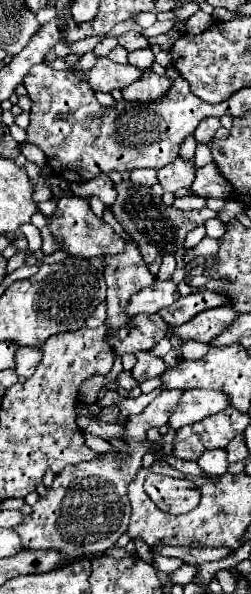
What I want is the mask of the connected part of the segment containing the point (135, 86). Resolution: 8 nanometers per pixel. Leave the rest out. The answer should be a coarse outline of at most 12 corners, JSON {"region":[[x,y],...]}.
{"region":[[145,70],[141,80],[123,88],[127,102],[165,98],[169,78]]}

